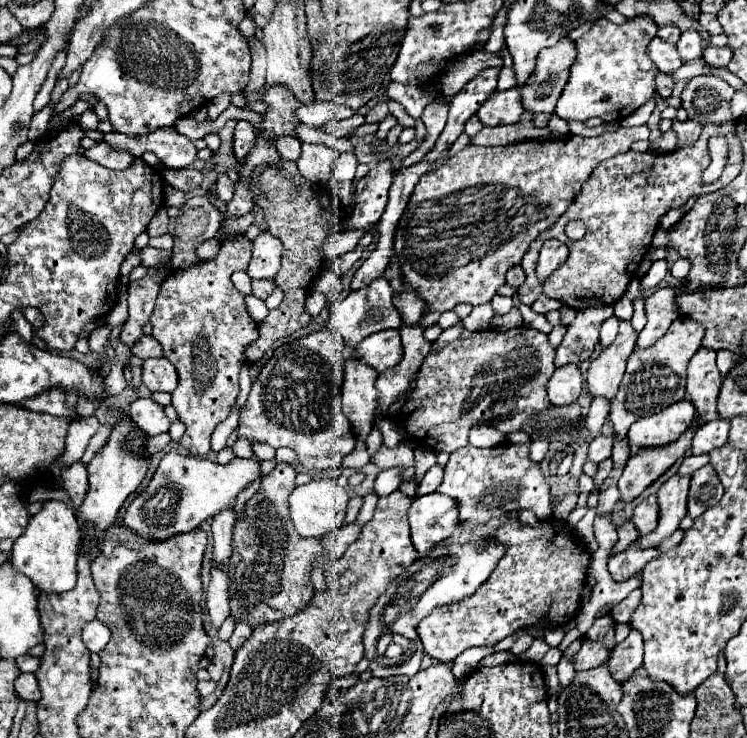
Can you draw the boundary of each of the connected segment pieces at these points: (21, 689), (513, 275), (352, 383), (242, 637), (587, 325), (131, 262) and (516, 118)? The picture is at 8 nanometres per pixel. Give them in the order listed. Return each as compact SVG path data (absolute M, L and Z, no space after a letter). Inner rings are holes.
M20 674L16 678L14 686L16 686L16 692L20 698L32 700L32 702L40 700L40 688L38 688L38 680L34 674Z
M516 264L514 268L510 268L510 272L506 272L506 284L518 288L524 282L524 270L520 264Z
M346 360L342 404L344 414L350 420L358 440L366 440L376 418L374 412L374 408L378 408L378 392L374 392L376 378L378 372L374 368L356 360Z
M246 622L236 624L234 634L232 634L232 638L230 638L230 646L232 646L232 650L238 650L238 648L250 638L250 632L252 632L252 628L250 628Z
M592 310L578 312L572 326L568 326L568 332L562 340L562 344L556 350L556 366L566 364L580 364L588 360L594 352L594 346L600 342L598 322L592 318Z
M130 252L130 254L126 256L126 260L122 262L122 270L120 270L120 274L122 274L122 282L124 282L124 284L130 282L130 280L128 280L128 274L130 274L130 270L132 270L134 266L140 266L138 252Z
M518 88L506 92L494 92L478 110L478 118L484 126L518 124L522 118L522 102L518 102Z

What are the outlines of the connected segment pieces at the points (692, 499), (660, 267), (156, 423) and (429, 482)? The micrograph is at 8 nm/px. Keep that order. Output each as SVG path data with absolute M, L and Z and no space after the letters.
M710 464L702 466L692 476L690 494L688 494L688 514L692 518L698 518L710 506L716 506L722 494L724 494L724 488L716 476L716 470Z
M659 260L653 262L646 277L641 279L641 291L656 287L668 272L668 261Z
M138 398L130 406L130 418L138 424L140 430L146 432L146 436L168 432L168 426L170 426L170 420L166 418L164 408L150 398Z
M434 464L434 466L426 472L426 476L422 478L422 482L420 482L420 486L418 486L418 494L422 496L422 494L432 494L432 492L436 492L438 484L442 482L442 476L444 476L444 468L442 468L440 464Z

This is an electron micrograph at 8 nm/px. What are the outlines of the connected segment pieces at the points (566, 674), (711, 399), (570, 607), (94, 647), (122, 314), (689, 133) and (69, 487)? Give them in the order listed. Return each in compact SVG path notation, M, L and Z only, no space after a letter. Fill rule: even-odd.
M574 640L570 644L570 648L562 654L560 664L556 666L558 668L558 680L560 680L560 686L562 688L568 688L572 684L572 680L574 680L574 664L570 660L574 658L574 654L576 654L578 648L580 648L580 640Z
M700 348L688 364L688 392L686 398L694 404L698 416L706 422L716 420L716 398L722 384L722 376L716 368L716 352Z
M508 518L488 540L498 540L498 544L506 546L506 554L498 560L490 578L474 596L434 608L434 612L416 626L424 654L440 662L452 662L472 646L494 646L528 626L546 626L546 630L560 628L570 622L580 608L590 554L566 520L546 518L534 528L522 524L518 518Z
M92 620L92 622L88 622L88 624L84 626L84 630L82 630L82 640L84 640L84 644L86 644L86 648L88 648L90 652L100 652L100 650L104 650L104 646L106 646L108 640L110 640L110 630L108 630L102 622Z
M120 292L118 304L116 304L114 310L106 316L106 324L110 324L110 326L120 326L120 324L126 322L126 314L128 314L128 302L126 302L126 298L128 298L128 292Z
M674 120L672 128L674 128L674 132L678 134L678 148L696 142L698 136L700 136L700 132L702 132L702 124L698 124L698 122L694 122L694 120L686 120L686 122Z
M72 464L70 468L62 470L62 482L64 482L64 490L68 492L68 496L72 500L72 506L80 508L82 500L86 498L86 492L88 492L86 466Z

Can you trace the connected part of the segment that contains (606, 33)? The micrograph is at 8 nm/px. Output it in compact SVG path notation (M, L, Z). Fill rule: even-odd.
M636 16L624 24L612 24L598 18L590 32L576 40L576 60L570 68L568 84L556 104L556 114L562 120L602 118L604 122L618 122L630 116L656 92L654 62L646 56L646 44L656 36L658 26L652 16Z

